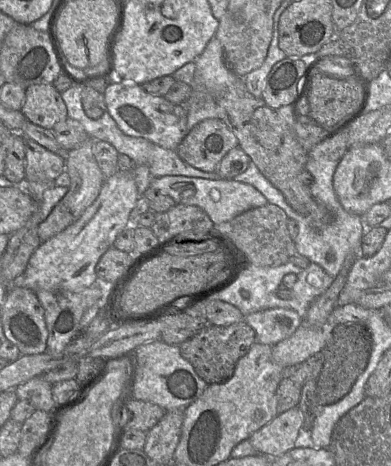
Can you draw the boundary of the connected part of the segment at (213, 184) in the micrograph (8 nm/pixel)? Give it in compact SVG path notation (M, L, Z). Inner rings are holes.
M186 176L151 177L150 188L169 195L176 204L199 207L209 216L214 225L227 222L245 211L268 204L268 200L255 187L232 179L211 180Z

